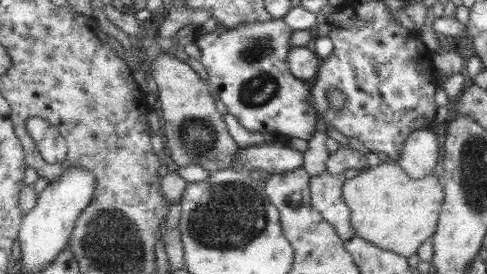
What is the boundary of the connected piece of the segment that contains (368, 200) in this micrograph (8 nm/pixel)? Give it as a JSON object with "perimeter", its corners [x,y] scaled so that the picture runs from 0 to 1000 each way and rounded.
{"perimeter":[[[784,580],[774,606],[754,606],[727,646],[715,642],[700,672],[700,719],[717,759],[717,814],[733,865],[836,942],[889,854],[910,697],[889,631],[848,653],[815,595]]]}

